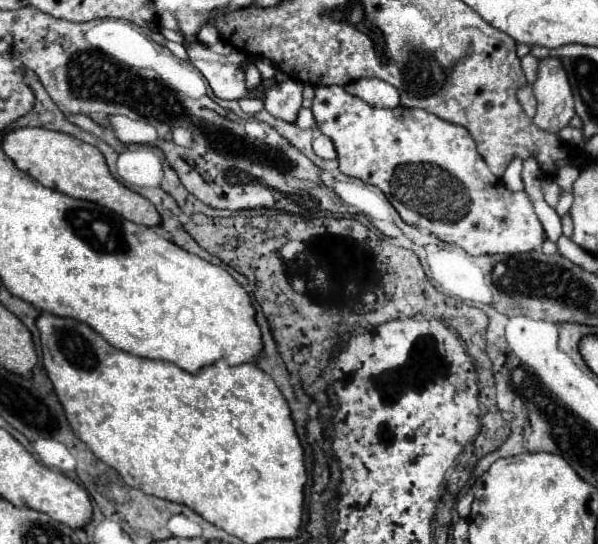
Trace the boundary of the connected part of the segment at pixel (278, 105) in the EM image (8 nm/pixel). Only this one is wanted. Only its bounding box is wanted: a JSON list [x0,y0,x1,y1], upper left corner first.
[264,79,302,123]

